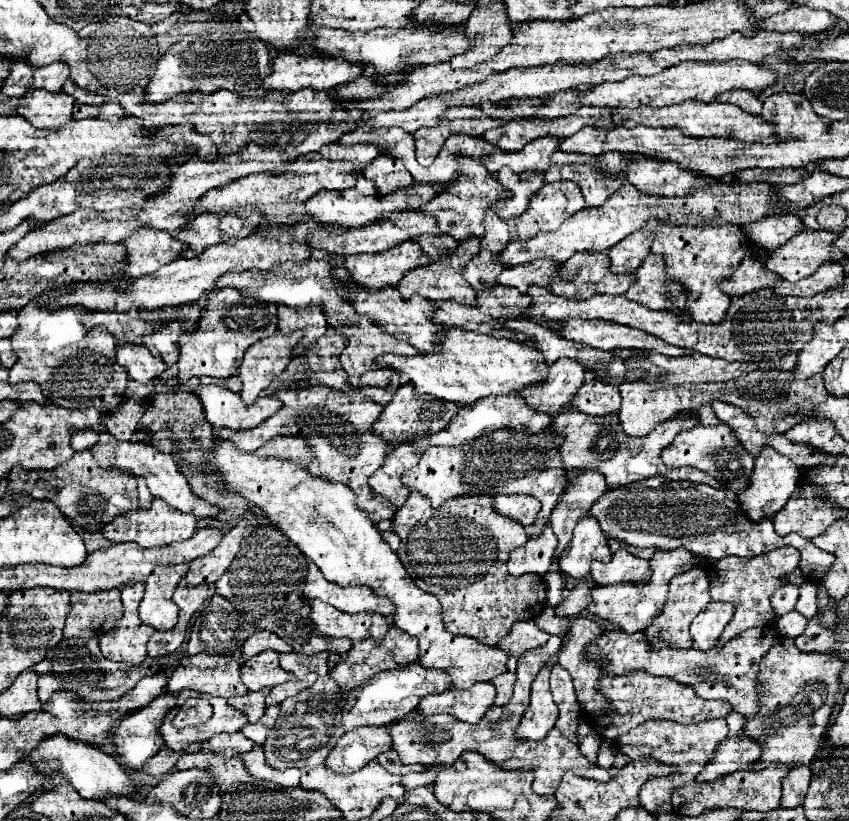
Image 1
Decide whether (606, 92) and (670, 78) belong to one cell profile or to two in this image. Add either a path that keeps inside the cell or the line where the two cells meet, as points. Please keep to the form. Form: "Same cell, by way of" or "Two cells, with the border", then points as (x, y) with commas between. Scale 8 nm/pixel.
Same cell, by way of (638, 84)

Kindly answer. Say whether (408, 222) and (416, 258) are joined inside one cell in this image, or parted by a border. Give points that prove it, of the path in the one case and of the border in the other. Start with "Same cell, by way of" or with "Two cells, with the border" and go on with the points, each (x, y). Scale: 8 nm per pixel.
Two cells, with the border (341, 259), (344, 259), (349, 255), (382, 253), (388, 251), (389, 249), (396, 248), (396, 246), (405, 244), (405, 241), (418, 241)

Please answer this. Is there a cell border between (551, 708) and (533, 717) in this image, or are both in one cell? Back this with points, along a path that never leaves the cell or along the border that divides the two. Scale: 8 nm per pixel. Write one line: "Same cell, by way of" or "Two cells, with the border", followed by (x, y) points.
Same cell, by way of (543, 716)

